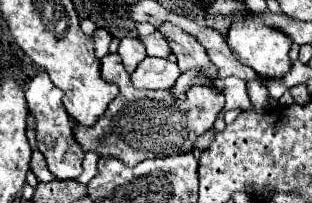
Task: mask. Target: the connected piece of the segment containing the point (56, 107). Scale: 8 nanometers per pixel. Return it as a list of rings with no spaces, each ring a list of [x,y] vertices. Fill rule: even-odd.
[[[40,70],[30,82],[26,90],[26,100],[28,108],[36,120],[36,148],[44,154],[48,162],[48,170],[60,178],[78,178],[82,174],[82,160],[84,160],[84,150],[80,150],[80,144],[74,140],[74,124],[62,104],[62,92],[56,88],[50,80],[50,76]]]

